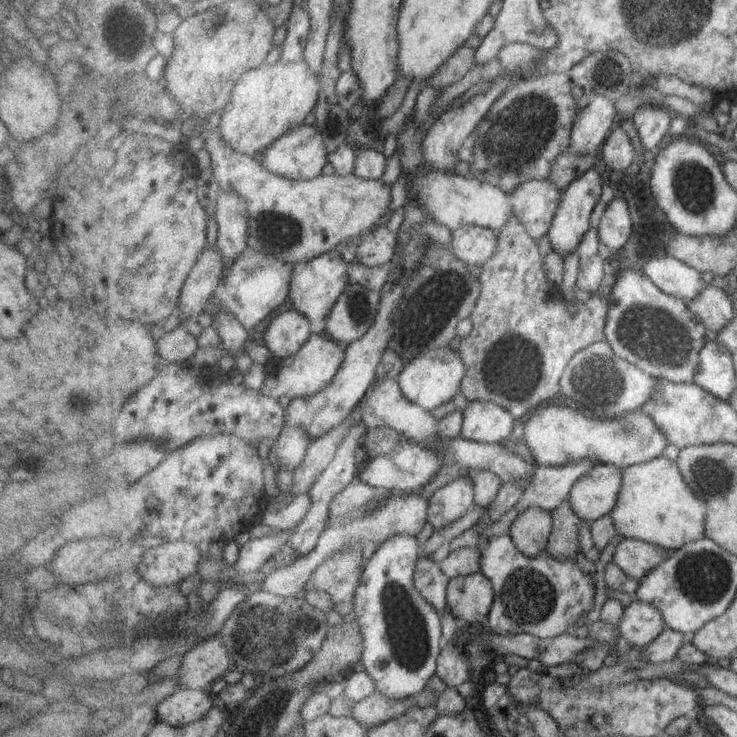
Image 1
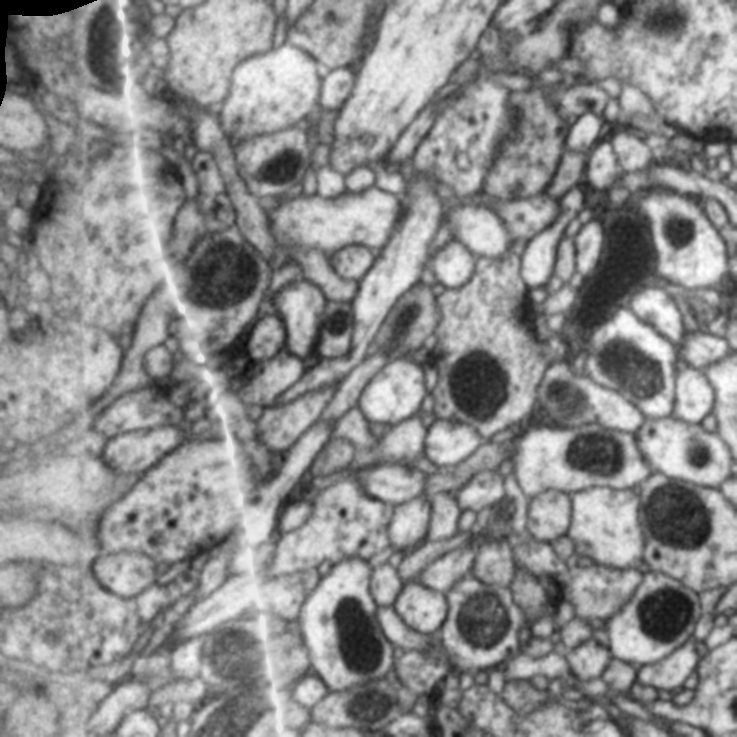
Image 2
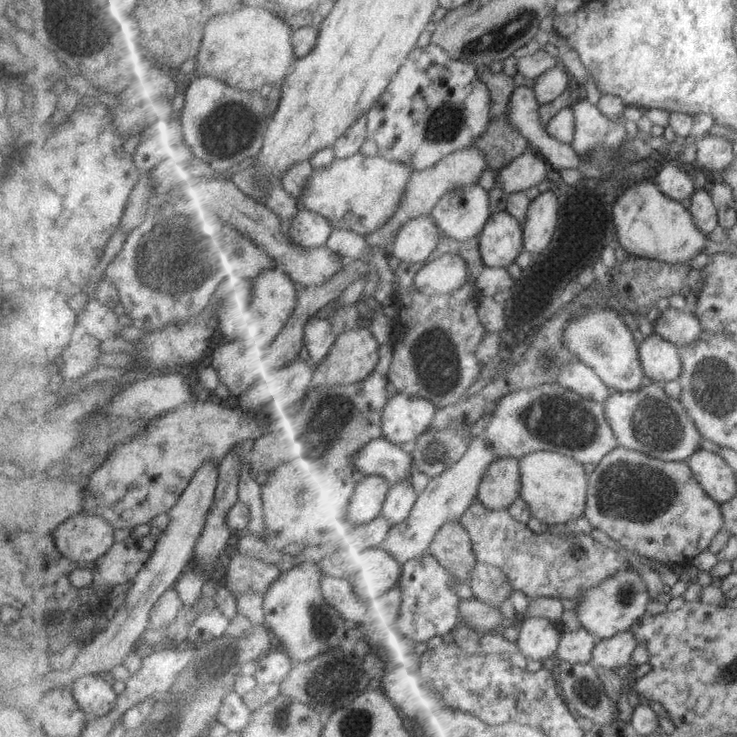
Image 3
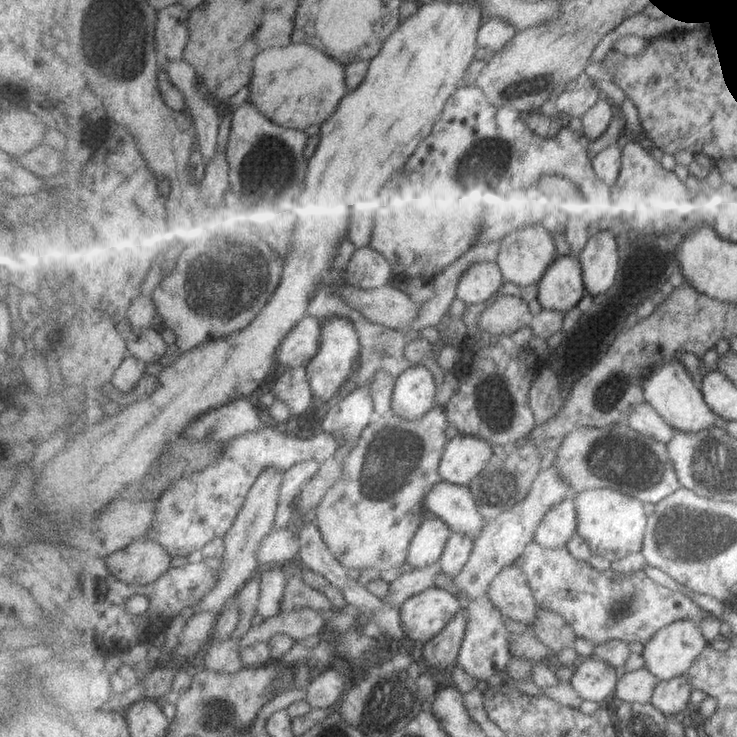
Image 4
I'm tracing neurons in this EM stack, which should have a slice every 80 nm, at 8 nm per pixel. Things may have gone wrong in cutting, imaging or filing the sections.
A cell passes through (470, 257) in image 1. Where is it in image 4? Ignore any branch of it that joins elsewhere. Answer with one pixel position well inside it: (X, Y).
(481, 282)

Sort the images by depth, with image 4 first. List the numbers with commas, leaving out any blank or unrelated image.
4, 3, 2, 1

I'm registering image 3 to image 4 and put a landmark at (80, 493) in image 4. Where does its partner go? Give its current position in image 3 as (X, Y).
(29, 467)

